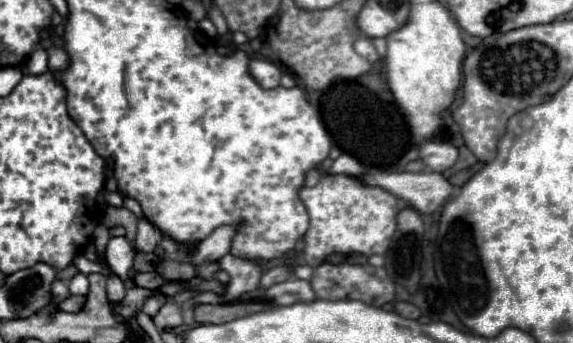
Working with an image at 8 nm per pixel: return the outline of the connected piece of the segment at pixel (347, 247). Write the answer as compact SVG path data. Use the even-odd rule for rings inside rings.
M327 174L313 188L299 190L299 198L309 214L303 260L309 266L321 264L331 254L359 252L365 256L385 254L397 228L397 198L379 188L369 188L351 176Z

